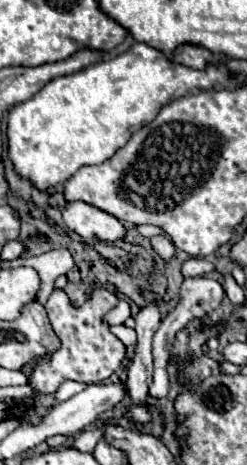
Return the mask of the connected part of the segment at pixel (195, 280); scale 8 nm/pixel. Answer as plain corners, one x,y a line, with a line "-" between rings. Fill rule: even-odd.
188,277
184,279
182,283
182,293
180,293
180,299
176,303
176,307
168,313
166,319
162,319
156,335
154,335
154,383
150,385
148,389
148,395
154,397
154,399
164,399
170,391
170,377
168,377
168,371
166,371
166,365
168,365
168,359
170,359
170,349
172,349
172,343
176,339
176,333
194,317
202,317
204,313
216,309
220,305
224,297
224,289
218,281
214,279
208,279
208,277

